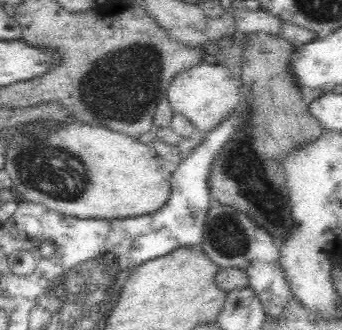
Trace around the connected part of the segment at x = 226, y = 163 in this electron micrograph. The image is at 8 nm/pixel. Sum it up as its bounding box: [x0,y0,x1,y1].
[209,33,323,249]

